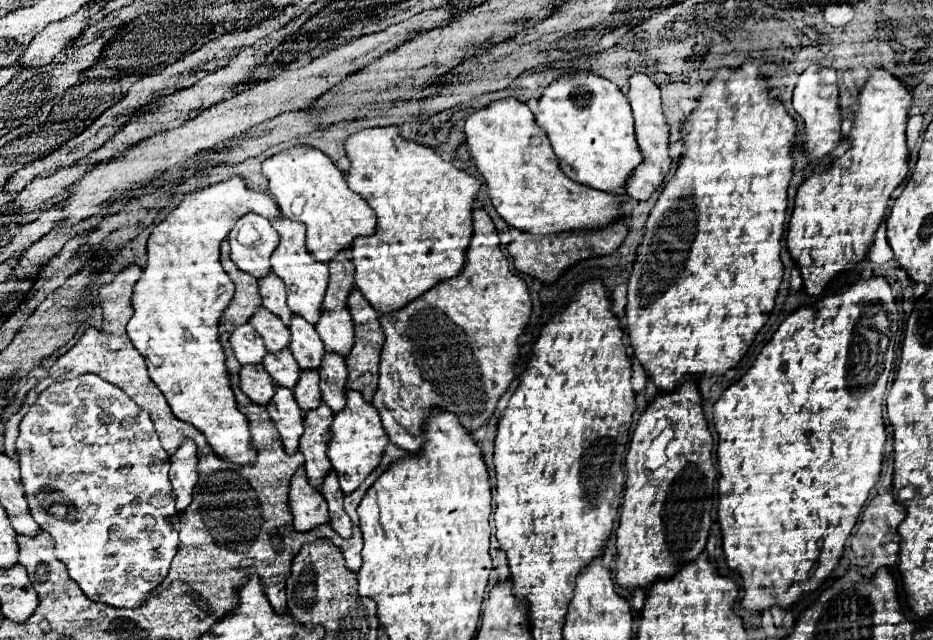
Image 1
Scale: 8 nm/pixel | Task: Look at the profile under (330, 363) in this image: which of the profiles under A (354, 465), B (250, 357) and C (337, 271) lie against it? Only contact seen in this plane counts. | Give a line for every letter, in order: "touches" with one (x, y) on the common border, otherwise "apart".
A: touches (343, 402)
B: apart
C: touches (336, 352)

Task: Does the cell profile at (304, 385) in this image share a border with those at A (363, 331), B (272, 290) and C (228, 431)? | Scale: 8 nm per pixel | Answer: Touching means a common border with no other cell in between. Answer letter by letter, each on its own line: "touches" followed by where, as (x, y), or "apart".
A: apart
B: apart
C: apart

